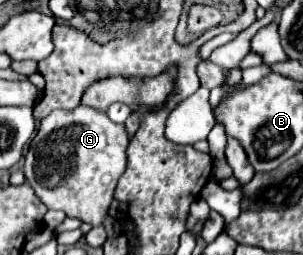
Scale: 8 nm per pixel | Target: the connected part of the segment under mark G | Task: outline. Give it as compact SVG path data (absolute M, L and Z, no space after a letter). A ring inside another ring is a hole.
M84 105L72 111L52 111L42 119L30 143L24 157L24 175L48 209L60 209L68 217L100 225L114 199L116 181L126 167L126 145L126 127L110 121L104 111Z

